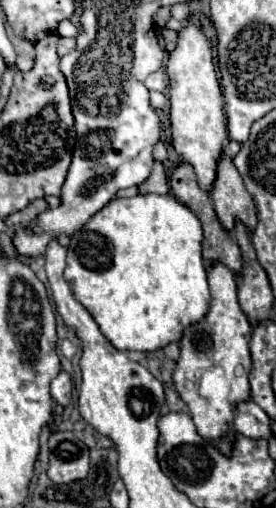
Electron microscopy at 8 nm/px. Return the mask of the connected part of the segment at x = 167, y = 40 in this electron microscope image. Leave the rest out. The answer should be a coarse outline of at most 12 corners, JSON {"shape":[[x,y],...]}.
{"shape":[[158,29],[157,40],[161,48],[172,52],[178,32]]}

